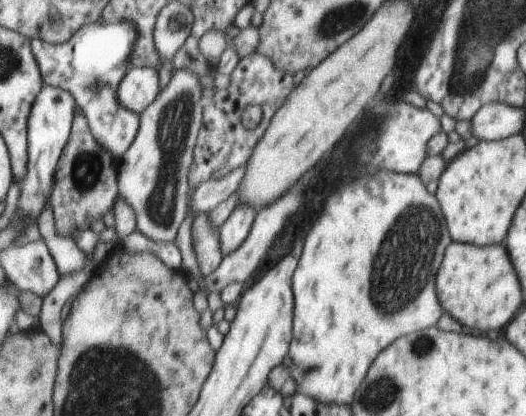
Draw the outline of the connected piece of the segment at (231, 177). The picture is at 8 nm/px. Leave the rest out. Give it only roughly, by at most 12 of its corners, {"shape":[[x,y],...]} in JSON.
{"shape":[[235,167],[220,179],[199,183],[190,201],[191,217],[209,212],[245,174]]}

